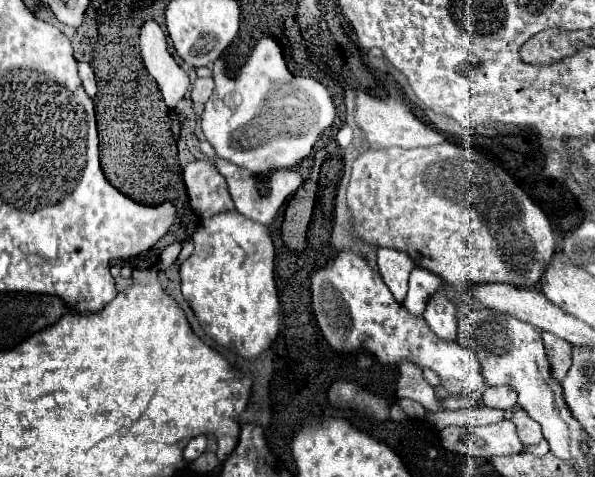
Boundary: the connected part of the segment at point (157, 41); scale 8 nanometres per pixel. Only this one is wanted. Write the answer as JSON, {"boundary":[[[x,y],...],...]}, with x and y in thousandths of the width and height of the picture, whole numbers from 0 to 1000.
{"boundary":[[[245,44],[239,52],[235,115],[239,115],[242,140],[266,174],[279,220],[292,229],[299,212],[309,208],[319,182],[319,161],[286,115],[276,65],[259,44]]]}

